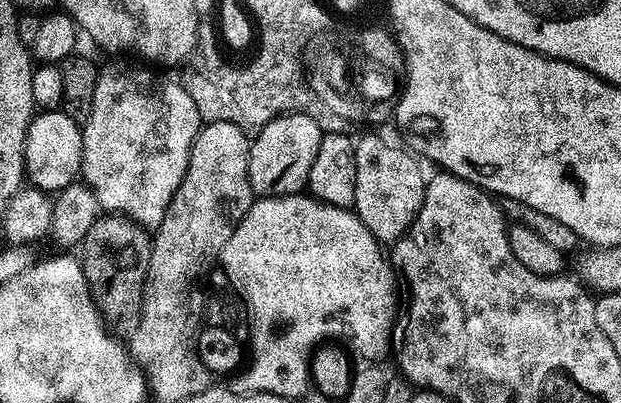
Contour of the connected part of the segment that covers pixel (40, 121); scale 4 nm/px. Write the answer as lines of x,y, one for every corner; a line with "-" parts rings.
42,109
31,119
24,141
25,178
39,191
57,193
79,178
82,170
82,127
61,109

